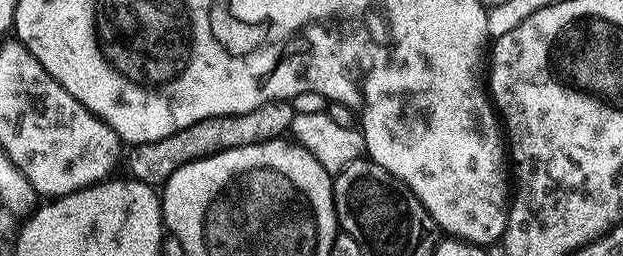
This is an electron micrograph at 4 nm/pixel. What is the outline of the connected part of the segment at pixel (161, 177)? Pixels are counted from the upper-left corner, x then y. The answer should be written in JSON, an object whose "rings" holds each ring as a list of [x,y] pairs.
{"rings":[[[274,99],[265,105],[257,105],[257,109],[249,109],[245,113],[205,117],[205,121],[197,121],[197,125],[189,125],[189,129],[181,129],[161,141],[138,144],[132,150],[135,152],[131,155],[130,178],[156,189],[162,188],[173,172],[193,161],[229,149],[241,149],[245,145],[257,145],[284,138],[290,132],[295,114],[288,100]]]}

